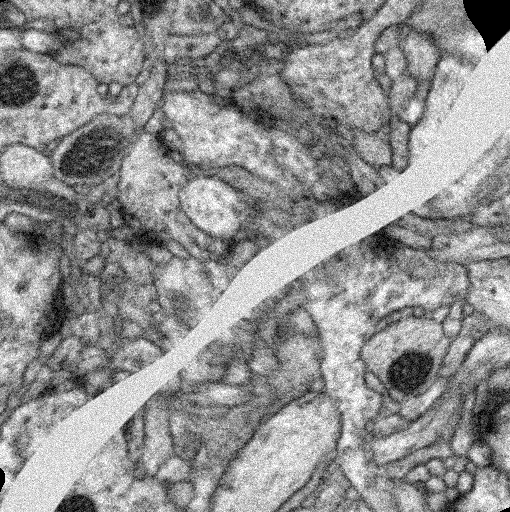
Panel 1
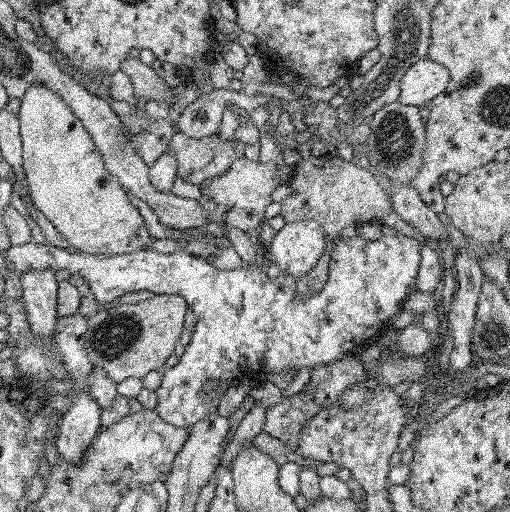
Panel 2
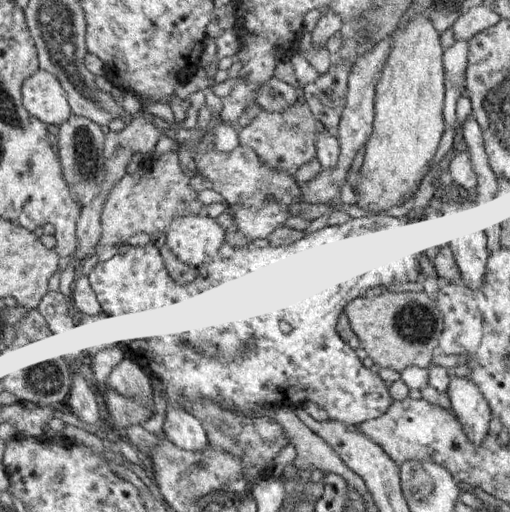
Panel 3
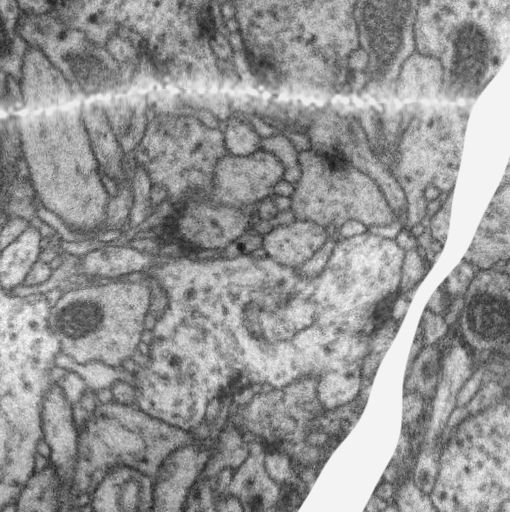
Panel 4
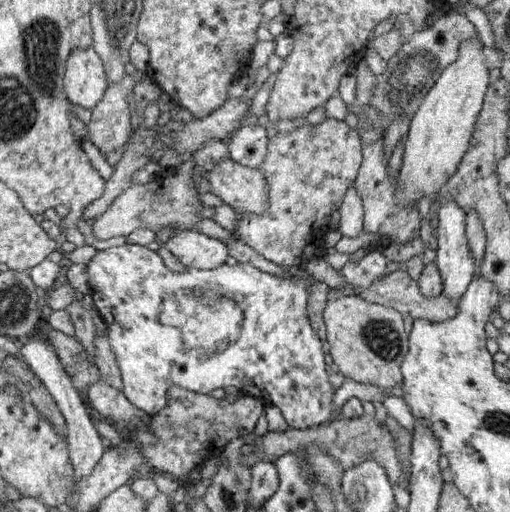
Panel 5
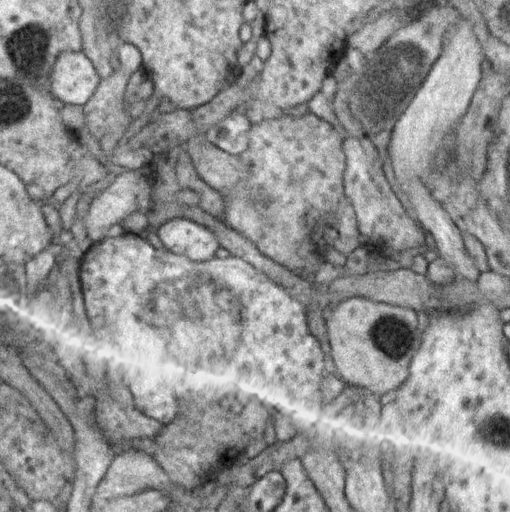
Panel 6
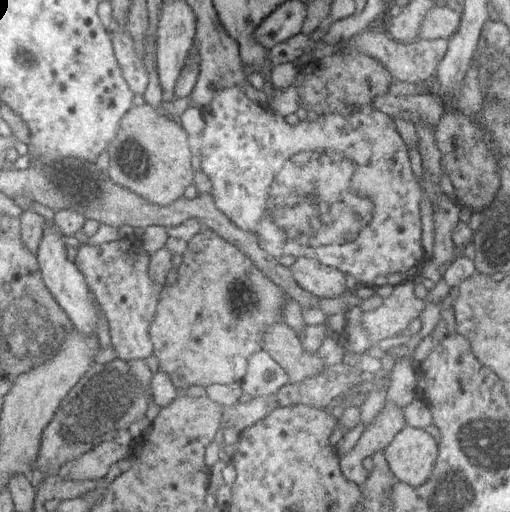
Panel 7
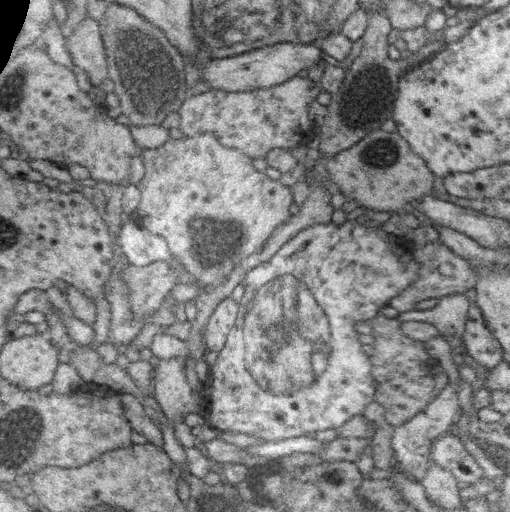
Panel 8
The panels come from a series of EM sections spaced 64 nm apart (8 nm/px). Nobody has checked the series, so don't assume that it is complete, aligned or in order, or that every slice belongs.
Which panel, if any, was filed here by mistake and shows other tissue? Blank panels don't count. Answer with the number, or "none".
none

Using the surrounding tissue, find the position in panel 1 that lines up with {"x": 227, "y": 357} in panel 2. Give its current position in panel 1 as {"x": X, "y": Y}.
{"x": 385, "y": 266}

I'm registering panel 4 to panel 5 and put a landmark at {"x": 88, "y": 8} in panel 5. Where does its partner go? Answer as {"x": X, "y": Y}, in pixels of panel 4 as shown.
{"x": 418, "y": 12}

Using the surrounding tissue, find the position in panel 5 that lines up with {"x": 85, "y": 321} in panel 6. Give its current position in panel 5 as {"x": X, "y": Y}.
{"x": 94, "y": 316}

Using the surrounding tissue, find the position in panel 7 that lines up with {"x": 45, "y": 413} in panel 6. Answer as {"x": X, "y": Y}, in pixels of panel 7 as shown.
{"x": 486, "y": 128}

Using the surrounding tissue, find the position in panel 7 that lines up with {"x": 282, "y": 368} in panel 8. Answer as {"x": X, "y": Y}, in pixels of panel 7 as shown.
{"x": 350, "y": 195}

